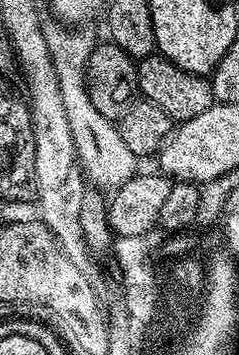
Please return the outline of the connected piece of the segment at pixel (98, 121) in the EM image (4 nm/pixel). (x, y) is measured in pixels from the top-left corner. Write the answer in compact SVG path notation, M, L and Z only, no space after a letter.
M61 24L44 27L45 40L53 67L59 80L59 96L63 100L63 108L67 111L67 125L71 128L71 140L77 162L90 187L98 186L101 190L112 192L118 190L127 180L138 173L139 159L133 155L131 148L123 144L120 129L107 116L95 112L85 87L85 65L89 59L91 41L77 28L66 28Z

